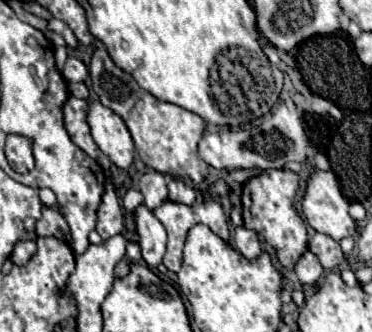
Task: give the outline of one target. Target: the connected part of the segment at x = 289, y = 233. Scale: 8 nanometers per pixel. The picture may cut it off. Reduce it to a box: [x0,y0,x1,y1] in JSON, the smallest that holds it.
[241,169,307,269]

